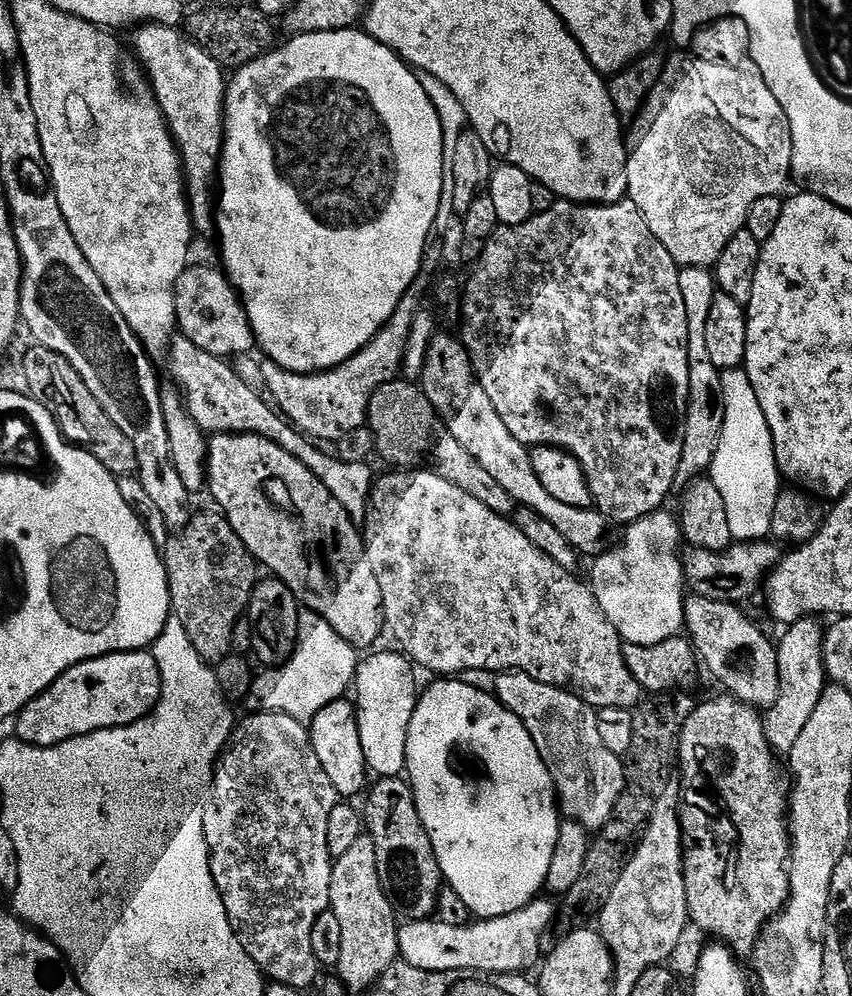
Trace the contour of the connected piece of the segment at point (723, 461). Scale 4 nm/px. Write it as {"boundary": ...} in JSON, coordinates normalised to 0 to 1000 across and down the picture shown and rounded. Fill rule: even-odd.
{"boundary":[[[872,368],[856,369],[849,374],[847,392],[852,420],[847,428],[843,452],[836,461],[833,481],[838,484],[838,488],[843,488],[843,496],[847,504],[852,504],[852,521],[857,523],[857,536],[860,543],[894,542],[906,533],[908,504],[918,493],[918,487],[915,487],[918,479],[915,471],[911,469],[904,428],[899,428],[899,416],[894,416],[894,408],[890,408],[890,396],[885,396],[885,388],[880,388],[880,380],[873,374]]]}

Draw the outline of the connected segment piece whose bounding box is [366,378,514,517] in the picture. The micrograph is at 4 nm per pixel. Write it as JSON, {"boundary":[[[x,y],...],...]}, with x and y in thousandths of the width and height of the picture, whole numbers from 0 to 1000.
{"boundary":[[[466,380],[439,392],[430,426],[438,434],[440,457],[460,466],[455,468],[465,472],[493,472],[501,468],[523,480],[523,484],[538,488],[538,492],[547,492],[552,500],[561,500],[561,504],[580,512],[580,516],[602,517],[601,498],[594,496],[594,492],[589,492],[583,482],[566,469],[566,464],[561,464],[561,460],[556,460],[556,456],[552,456],[552,452],[547,452],[547,448],[542,448],[533,436],[528,436],[492,385]]]}

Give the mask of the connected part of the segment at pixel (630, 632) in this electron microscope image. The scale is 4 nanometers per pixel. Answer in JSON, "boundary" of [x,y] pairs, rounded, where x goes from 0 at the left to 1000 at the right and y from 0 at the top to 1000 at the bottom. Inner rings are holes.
{"boundary":[[[771,512],[736,527],[734,534],[722,549],[694,563],[692,589],[732,647],[768,649],[804,630],[805,583],[798,523],[784,512]]]}

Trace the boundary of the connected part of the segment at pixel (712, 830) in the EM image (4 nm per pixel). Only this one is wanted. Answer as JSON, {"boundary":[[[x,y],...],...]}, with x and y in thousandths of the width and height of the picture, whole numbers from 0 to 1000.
{"boundary":[[[845,697],[842,703],[831,703],[822,707],[800,723],[798,740],[796,742],[796,783],[803,794],[803,808],[796,811],[798,816],[798,832],[803,835],[803,881],[805,882],[805,906],[808,907],[808,922],[826,936],[832,936],[836,942],[849,946],[865,958],[881,957],[887,950],[887,943],[906,921],[911,920],[925,904],[925,872],[930,857],[930,845],[925,833],[925,809],[927,806],[927,791],[920,788],[920,779],[911,768],[912,756],[907,755],[899,741],[896,718],[876,705],[864,700]]]}

